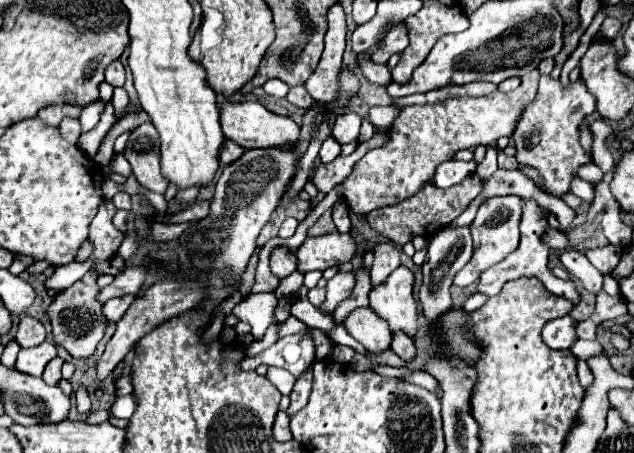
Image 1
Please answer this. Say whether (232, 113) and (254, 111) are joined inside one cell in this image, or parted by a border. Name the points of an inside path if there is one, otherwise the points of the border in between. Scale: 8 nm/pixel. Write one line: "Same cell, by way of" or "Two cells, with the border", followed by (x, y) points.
Same cell, by way of (243, 115)

